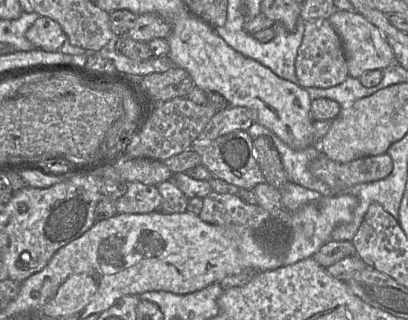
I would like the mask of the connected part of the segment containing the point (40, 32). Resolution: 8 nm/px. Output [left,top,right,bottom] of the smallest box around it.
[26,16,67,52]

